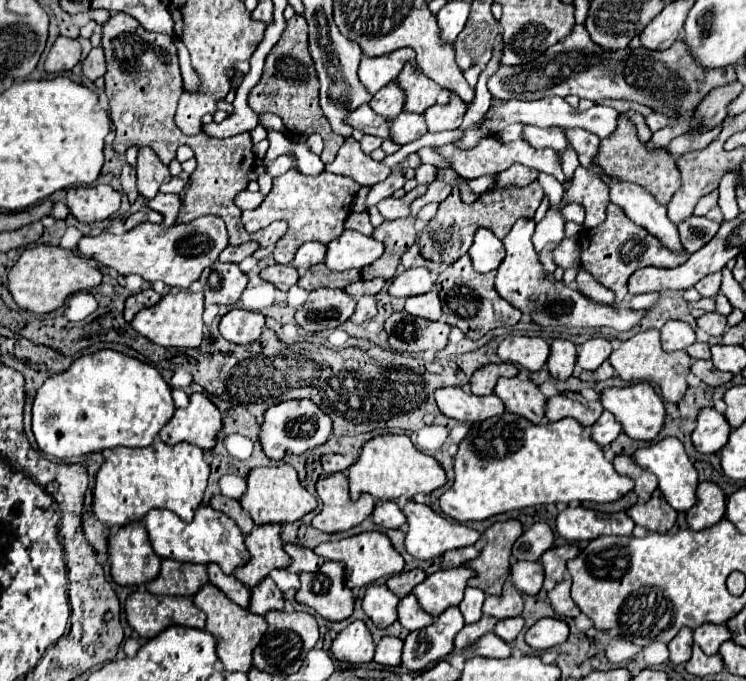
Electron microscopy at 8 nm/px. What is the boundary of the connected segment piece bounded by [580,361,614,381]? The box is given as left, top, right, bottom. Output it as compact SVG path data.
M606 361L602 367L598 367L596 371L582 371L580 373L580 379L582 381L606 381L606 379L610 379L614 375L614 369L612 369L612 365Z

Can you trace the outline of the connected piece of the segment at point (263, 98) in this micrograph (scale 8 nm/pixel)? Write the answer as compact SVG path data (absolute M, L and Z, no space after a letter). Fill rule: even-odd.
M294 15L288 21L288 27L282 33L280 41L268 53L262 79L250 91L248 103L254 109L254 113L270 111L270 113L278 115L284 121L290 135L296 135L296 137L312 135L312 133L322 135L324 151L322 151L320 159L322 159L322 163L332 163L338 149L344 143L344 137L336 135L332 131L330 123L326 121L326 117L318 105L318 89L320 89L320 81L318 81L318 73L314 69L314 59L310 57L310 47L308 47L308 25L302 15Z

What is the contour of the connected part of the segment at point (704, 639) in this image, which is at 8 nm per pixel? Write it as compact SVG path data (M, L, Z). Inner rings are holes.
M704 623L698 629L694 629L694 641L706 651L706 655L718 653L718 647L730 639L730 631L726 625L714 625L714 623Z

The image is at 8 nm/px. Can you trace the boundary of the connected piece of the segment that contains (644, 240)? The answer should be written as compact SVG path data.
M614 203L608 205L606 221L602 225L594 227L594 229L584 229L578 235L578 241L582 245L580 265L584 269L588 269L598 283L602 283L604 287L608 287L608 289L612 289L616 293L614 307L618 307L626 299L626 295L628 295L628 279L636 269L648 267L648 265L654 265L654 267L678 267L688 259L688 255L678 255L678 253L672 253L666 247L662 247L662 243L656 237L652 237L646 229L632 223L626 217L626 213L622 209L618 209L618 205L614 205Z

